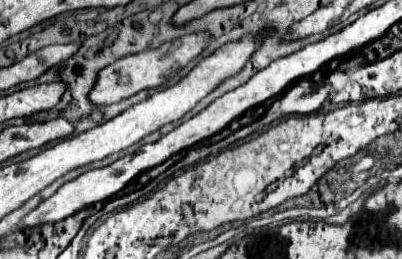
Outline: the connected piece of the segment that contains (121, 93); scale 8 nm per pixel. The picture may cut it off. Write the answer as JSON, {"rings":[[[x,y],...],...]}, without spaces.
{"rings":[[[193,33],[193,35],[185,35],[181,39],[175,39],[175,41],[167,41],[157,49],[147,49],[147,51],[117,59],[115,63],[111,63],[99,71],[99,79],[93,87],[93,91],[89,93],[89,99],[97,105],[109,105],[109,103],[127,99],[143,89],[161,87],[169,77],[173,77],[177,71],[181,71],[189,61],[199,57],[205,51],[205,47],[209,45],[209,41],[211,41],[211,37],[207,33]]]}

